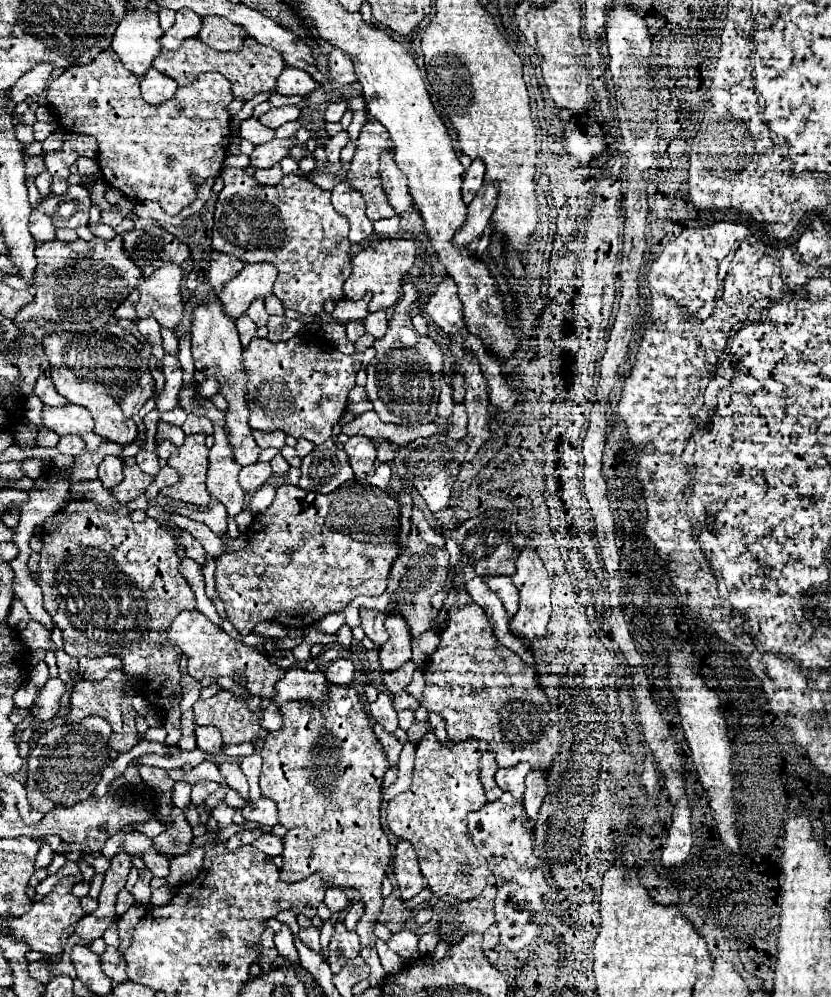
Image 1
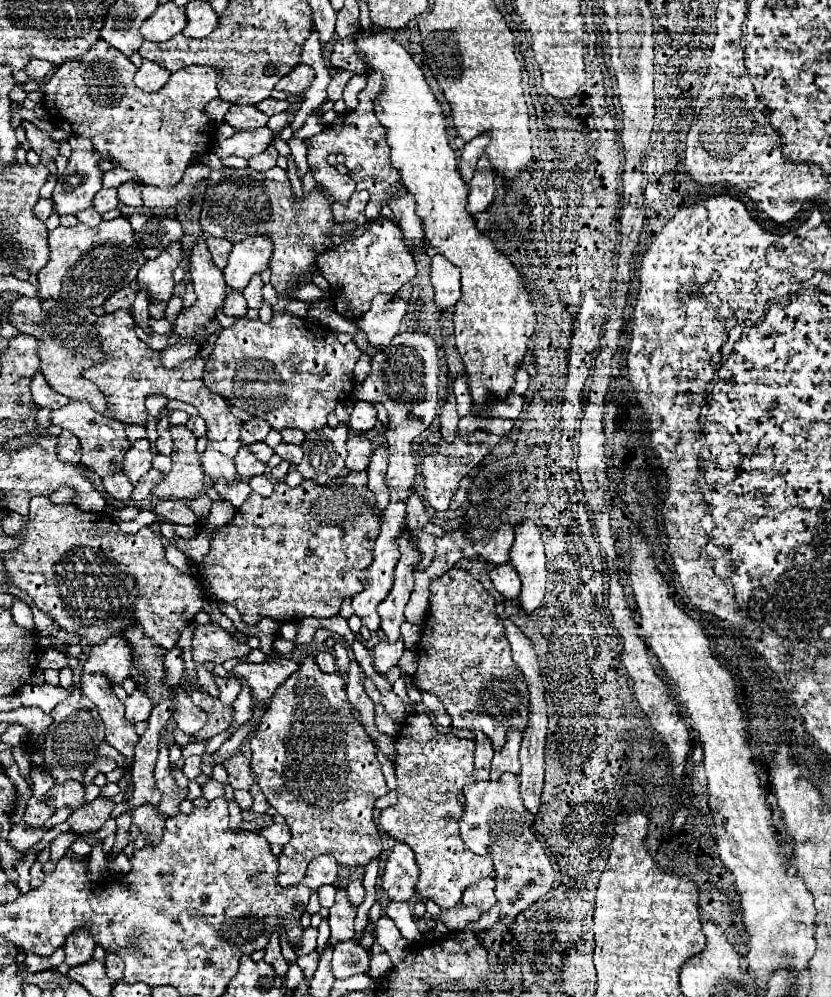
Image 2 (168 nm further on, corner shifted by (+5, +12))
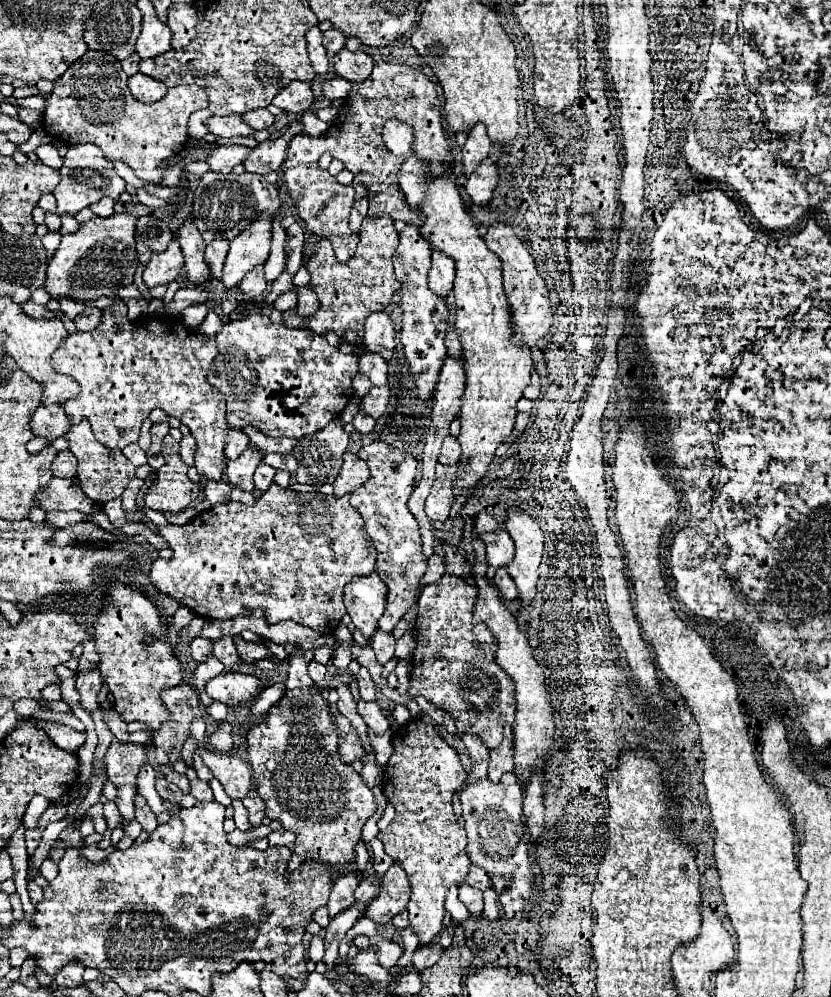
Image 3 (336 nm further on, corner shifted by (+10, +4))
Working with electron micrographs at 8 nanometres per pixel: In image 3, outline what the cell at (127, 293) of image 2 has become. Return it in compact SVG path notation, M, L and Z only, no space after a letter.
M86 307L84 313L76 319L76 327L78 327L78 331L92 331L92 329L96 329L100 325L100 319L102 319L100 309Z

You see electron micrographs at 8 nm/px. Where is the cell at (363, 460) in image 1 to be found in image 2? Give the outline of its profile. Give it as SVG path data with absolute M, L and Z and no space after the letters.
M351 435L347 441L347 463L345 467L349 471L365 471L369 467L369 459L371 459L371 443L365 435Z

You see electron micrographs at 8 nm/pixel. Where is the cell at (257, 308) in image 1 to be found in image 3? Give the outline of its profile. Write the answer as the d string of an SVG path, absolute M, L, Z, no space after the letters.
M256 267L252 269L238 285L238 289L246 295L246 297L258 297L266 291L266 279L264 279L264 269L262 267Z

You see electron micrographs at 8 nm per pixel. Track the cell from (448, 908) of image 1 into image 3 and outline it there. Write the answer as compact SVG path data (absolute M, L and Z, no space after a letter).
M460 885L458 897L460 897L460 901L468 907L468 911L470 911L472 915L476 915L476 917L482 915L482 907L484 907L482 897L484 897L484 893L482 893L480 889L474 889L474 887L470 887L470 885Z

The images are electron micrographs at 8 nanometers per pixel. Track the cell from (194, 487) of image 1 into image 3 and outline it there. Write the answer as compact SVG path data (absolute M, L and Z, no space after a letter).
M166 435L162 441L166 463L158 471L158 483L144 495L144 505L148 509L178 513L198 499L200 485L188 479L188 465L182 463L178 451L180 443L172 435Z

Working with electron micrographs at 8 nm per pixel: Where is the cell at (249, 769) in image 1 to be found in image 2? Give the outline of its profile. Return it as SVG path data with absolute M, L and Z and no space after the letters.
M231 755L223 761L223 767L229 773L229 785L233 789L249 789L255 783L249 769L249 761L243 755Z

